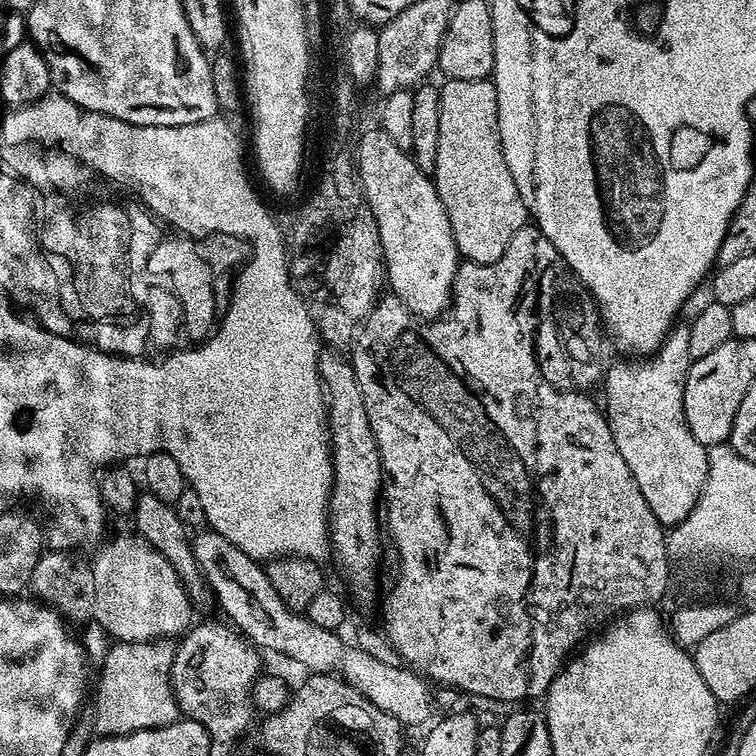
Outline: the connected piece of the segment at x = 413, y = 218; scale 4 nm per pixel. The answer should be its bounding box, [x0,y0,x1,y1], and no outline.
[356,126,458,318]

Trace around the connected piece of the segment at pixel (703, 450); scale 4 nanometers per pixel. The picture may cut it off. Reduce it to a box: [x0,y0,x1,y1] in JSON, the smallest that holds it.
[603,322,708,526]

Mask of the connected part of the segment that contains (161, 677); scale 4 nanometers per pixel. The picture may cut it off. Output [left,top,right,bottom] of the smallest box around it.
[95,640,180,736]

